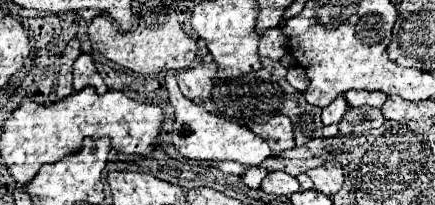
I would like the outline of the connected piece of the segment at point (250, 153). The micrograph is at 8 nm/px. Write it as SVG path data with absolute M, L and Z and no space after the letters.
M170 72L166 76L166 90L170 94L170 104L174 106L174 130L172 130L172 144L174 148L184 156L192 160L234 160L244 166L258 166L270 156L270 148L264 138L250 132L246 126L228 122L224 118L218 118L210 112L206 112L202 106L196 106L192 100L188 100L178 84L174 74Z

